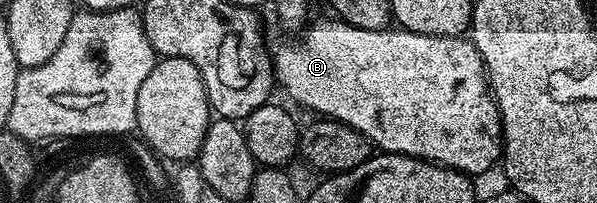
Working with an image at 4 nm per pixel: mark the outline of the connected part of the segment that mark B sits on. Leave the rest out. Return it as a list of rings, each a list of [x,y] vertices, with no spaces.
[[[333,20],[311,24],[305,30],[306,37],[273,50],[277,84],[296,104],[315,109],[323,118],[351,125],[383,153],[419,157],[422,161],[459,169],[467,175],[486,173],[499,164],[502,117],[490,92],[486,65],[473,41],[465,36],[429,37],[409,33],[401,27],[361,30],[344,20]]]

